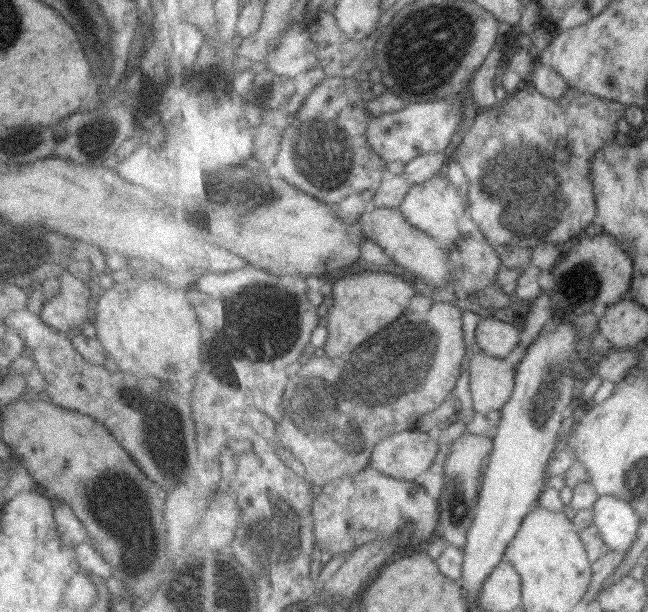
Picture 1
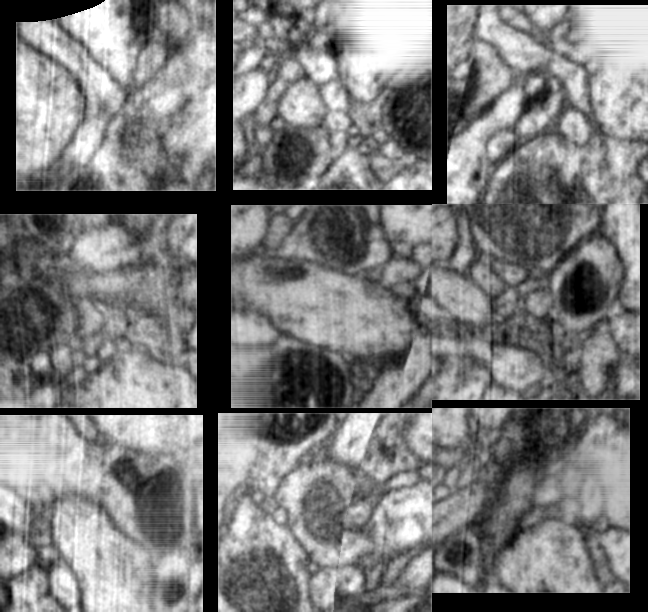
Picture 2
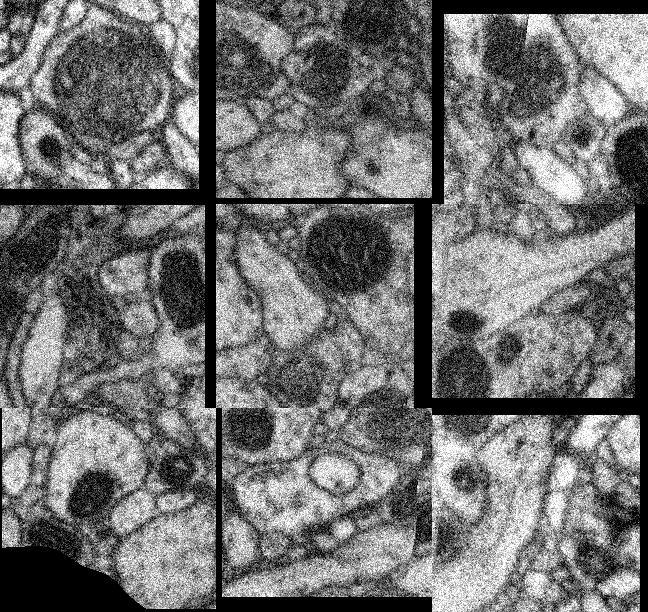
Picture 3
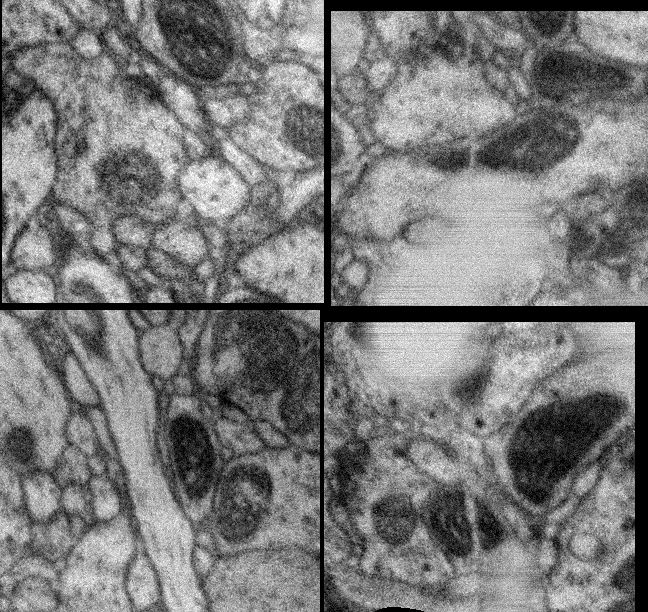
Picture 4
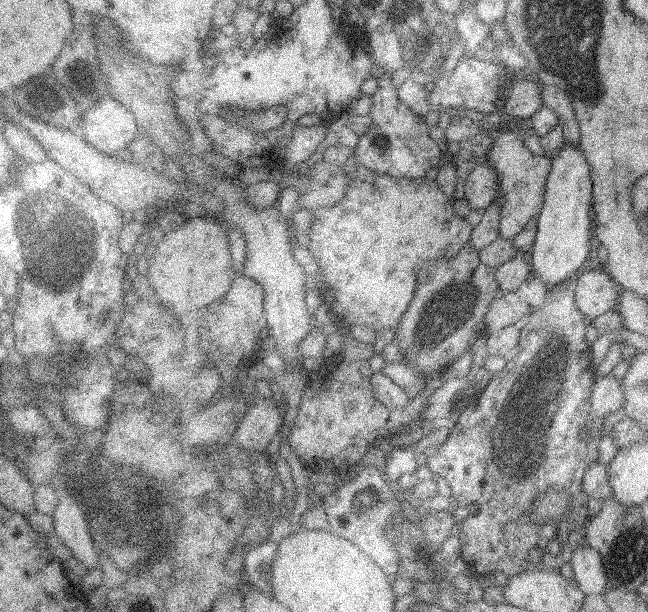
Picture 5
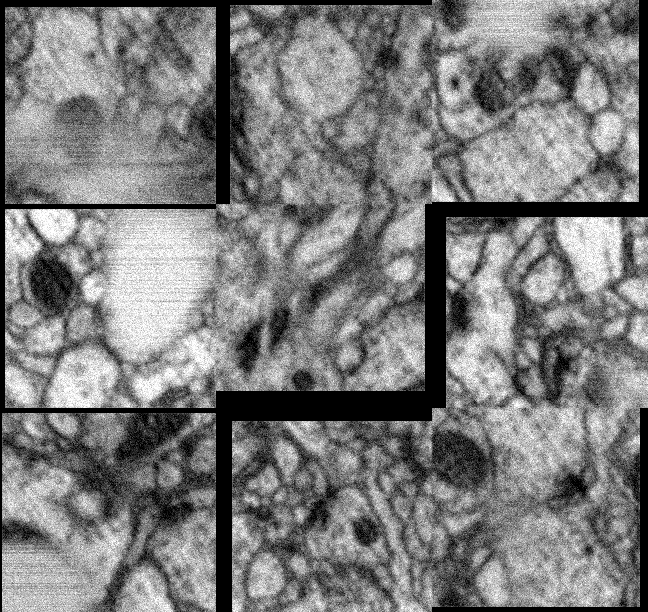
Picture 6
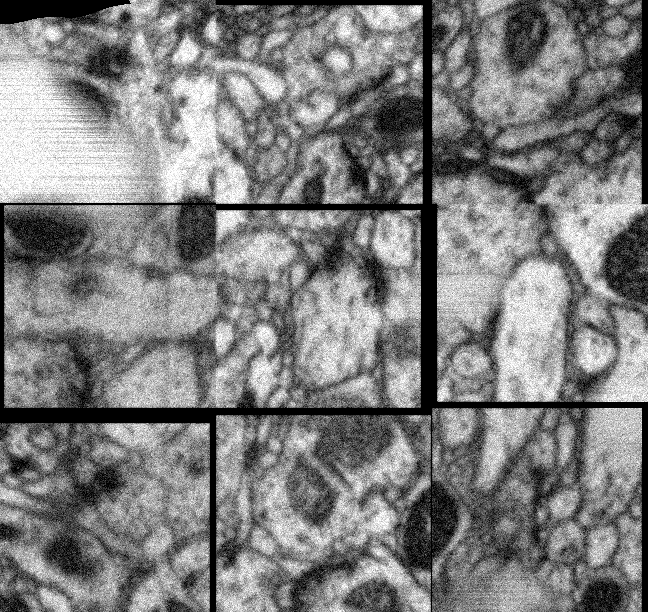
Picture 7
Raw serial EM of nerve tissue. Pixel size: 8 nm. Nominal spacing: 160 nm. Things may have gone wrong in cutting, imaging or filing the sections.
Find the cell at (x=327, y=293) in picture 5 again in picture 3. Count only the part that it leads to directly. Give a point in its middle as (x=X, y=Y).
(x=291, y=312)

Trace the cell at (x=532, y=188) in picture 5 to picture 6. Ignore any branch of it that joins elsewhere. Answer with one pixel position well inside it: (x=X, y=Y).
(x=194, y=548)

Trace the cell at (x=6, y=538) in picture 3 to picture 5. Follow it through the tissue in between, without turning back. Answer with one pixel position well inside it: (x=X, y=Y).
(x=629, y=608)

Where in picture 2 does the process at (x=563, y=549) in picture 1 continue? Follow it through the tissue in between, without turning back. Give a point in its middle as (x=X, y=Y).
(x=548, y=566)

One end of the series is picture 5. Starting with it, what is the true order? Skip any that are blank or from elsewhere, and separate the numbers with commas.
5, 6, 7, 4, 1, 2, 3

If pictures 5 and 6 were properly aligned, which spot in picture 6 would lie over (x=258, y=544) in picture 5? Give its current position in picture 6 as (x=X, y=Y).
(x=633, y=114)

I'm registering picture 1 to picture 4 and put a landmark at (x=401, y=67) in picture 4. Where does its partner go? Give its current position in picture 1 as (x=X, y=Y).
(x=233, y=82)

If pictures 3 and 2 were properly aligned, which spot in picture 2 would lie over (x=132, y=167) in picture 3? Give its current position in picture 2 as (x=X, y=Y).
(x=501, y=287)

